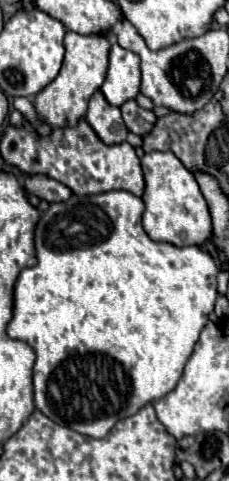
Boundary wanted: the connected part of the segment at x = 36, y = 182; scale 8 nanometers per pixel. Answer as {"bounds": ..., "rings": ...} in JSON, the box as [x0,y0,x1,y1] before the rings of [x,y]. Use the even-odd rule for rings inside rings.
{"bounds":[24,176,72,202],"rings":[[[28,176],[24,182],[24,190],[46,202],[64,202],[72,196],[72,192],[64,184],[52,180],[50,176]]]}

